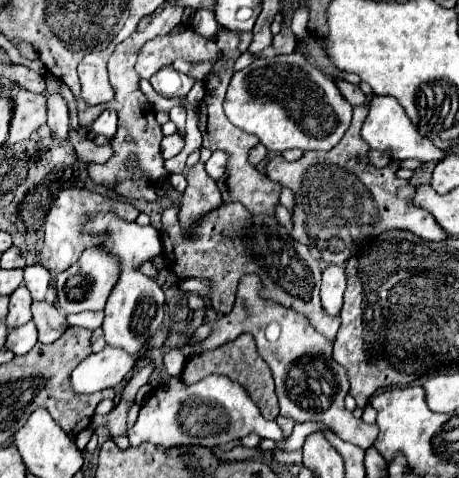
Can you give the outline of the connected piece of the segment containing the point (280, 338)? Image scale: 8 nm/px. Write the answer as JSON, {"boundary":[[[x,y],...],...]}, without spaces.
{"boundary":[[[244,275],[238,285],[234,309],[212,323],[212,331],[202,343],[182,347],[184,357],[216,349],[228,341],[234,341],[236,331],[248,331],[254,335],[260,357],[272,369],[282,417],[294,419],[298,423],[320,421],[328,425],[340,439],[354,443],[362,449],[372,447],[374,439],[378,437],[378,425],[354,419],[352,413],[344,407],[344,397],[350,391],[350,383],[346,369],[332,359],[332,341],[318,333],[310,325],[306,315],[290,311],[288,307],[282,307],[274,301],[266,301],[260,297],[258,291],[260,279],[256,275]]]}

